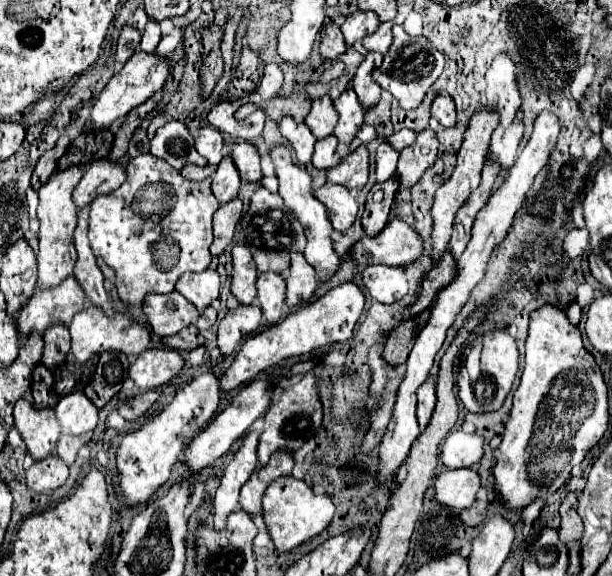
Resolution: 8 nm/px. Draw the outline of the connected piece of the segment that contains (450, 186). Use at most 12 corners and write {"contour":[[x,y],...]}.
{"contour":[[496,112],[470,118],[458,164],[432,204],[432,264],[480,184]]}

